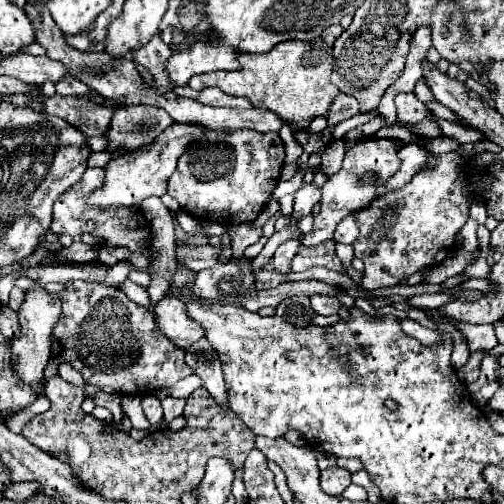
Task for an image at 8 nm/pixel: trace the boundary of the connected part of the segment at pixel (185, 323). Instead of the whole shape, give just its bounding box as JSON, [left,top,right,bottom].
[151,293,205,349]

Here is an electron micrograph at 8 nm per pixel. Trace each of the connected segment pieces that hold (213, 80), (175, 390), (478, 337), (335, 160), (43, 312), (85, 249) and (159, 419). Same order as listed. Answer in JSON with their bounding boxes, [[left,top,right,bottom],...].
[[189,39,339,129],[169,375,201,399],[457,323,498,352],[319,139,345,177],[13,285,61,391],[59,241,97,263],[143,395,165,427]]

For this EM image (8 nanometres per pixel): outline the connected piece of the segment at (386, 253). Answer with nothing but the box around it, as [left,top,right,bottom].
[353,153,471,291]

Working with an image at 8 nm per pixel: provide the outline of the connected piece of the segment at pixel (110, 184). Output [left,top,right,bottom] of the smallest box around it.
[87,123,205,211]

